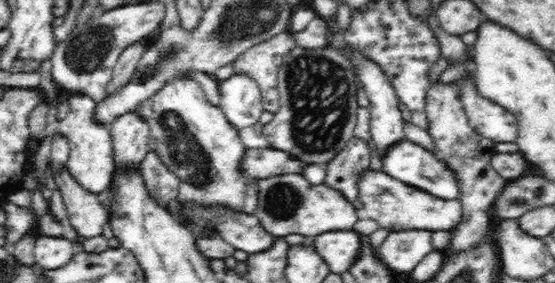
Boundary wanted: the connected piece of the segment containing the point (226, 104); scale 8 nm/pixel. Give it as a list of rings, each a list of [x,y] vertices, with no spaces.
[[[234,74],[224,81],[218,80],[220,107],[237,132],[257,124],[264,112],[259,87],[247,75]]]

